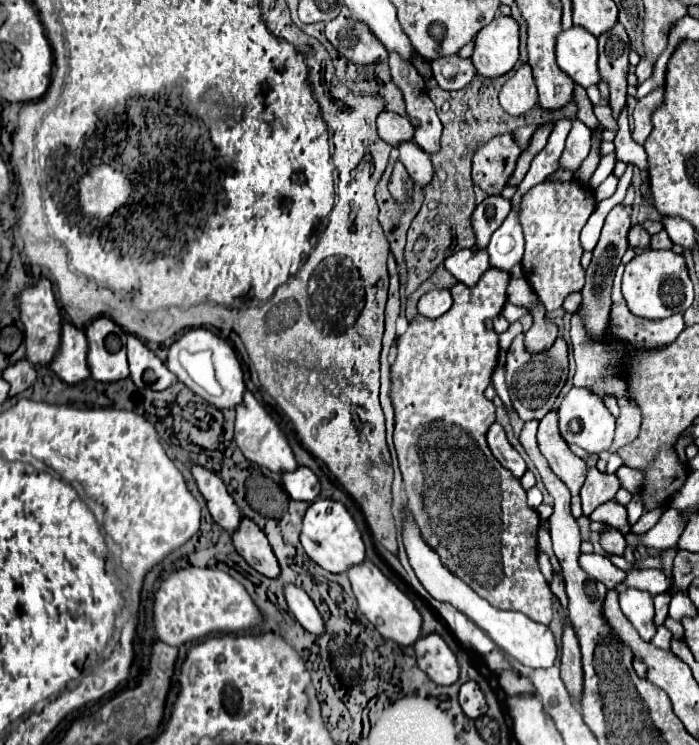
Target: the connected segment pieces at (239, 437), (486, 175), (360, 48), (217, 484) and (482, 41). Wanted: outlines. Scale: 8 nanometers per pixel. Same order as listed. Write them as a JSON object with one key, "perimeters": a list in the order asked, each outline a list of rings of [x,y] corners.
{"perimeters":[[[[246,392],[244,400],[240,406],[236,406],[236,426],[234,426],[234,440],[238,444],[238,448],[242,450],[242,454],[250,460],[256,462],[258,466],[264,466],[276,474],[286,472],[286,470],[296,470],[296,460],[292,454],[292,448],[286,440],[286,436],[282,434],[282,430],[278,428],[278,424],[274,422],[274,418],[260,406],[260,402]]],[[[500,134],[494,136],[488,144],[480,146],[472,162],[472,180],[486,194],[500,195],[514,174],[516,160],[520,158],[522,148],[516,144],[514,136]]],[[[344,6],[338,18],[326,24],[326,38],[330,44],[356,66],[368,66],[388,60],[386,48],[372,36],[366,24],[350,18],[350,10]]],[[[192,462],[190,472],[196,480],[200,494],[206,498],[206,504],[208,504],[208,510],[210,510],[214,522],[220,524],[224,530],[234,532],[242,514],[240,514],[236,502],[232,500],[232,496],[228,494],[222,478],[216,472],[212,472],[196,462]]],[[[496,16],[488,26],[484,26],[474,36],[472,42],[474,42],[476,52],[472,54],[470,60],[472,60],[478,76],[486,76],[486,78],[502,76],[508,70],[512,70],[512,66],[518,60],[518,24],[512,16]]]]}

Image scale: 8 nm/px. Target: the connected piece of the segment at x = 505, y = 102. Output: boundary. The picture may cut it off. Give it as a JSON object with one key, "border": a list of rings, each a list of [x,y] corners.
{"border":[[[522,64],[514,72],[514,76],[502,86],[500,104],[508,114],[520,116],[528,112],[536,102],[538,102],[538,92],[532,78],[532,70],[528,64]]]}

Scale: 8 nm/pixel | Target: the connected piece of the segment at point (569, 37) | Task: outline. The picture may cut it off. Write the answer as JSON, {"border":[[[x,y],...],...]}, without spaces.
{"border":[[[568,28],[562,30],[556,38],[556,60],[562,72],[566,72],[576,84],[588,88],[598,84],[598,52],[596,52],[596,38],[584,28]]]}

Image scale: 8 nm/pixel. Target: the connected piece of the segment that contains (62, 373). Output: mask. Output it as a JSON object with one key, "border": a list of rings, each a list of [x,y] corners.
{"border":[[[64,322],[60,332],[58,352],[48,366],[66,384],[78,384],[90,376],[86,364],[86,352],[88,352],[88,342],[84,332],[76,330],[70,322]]]}

